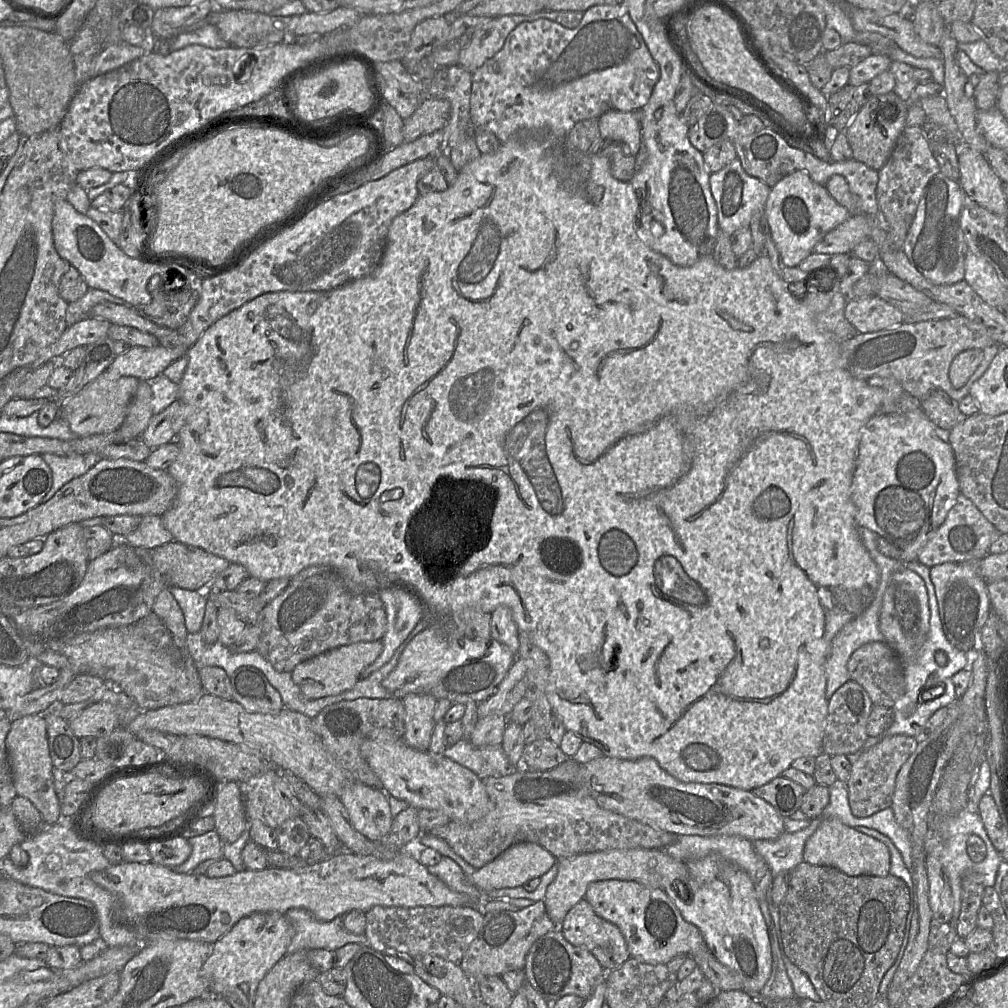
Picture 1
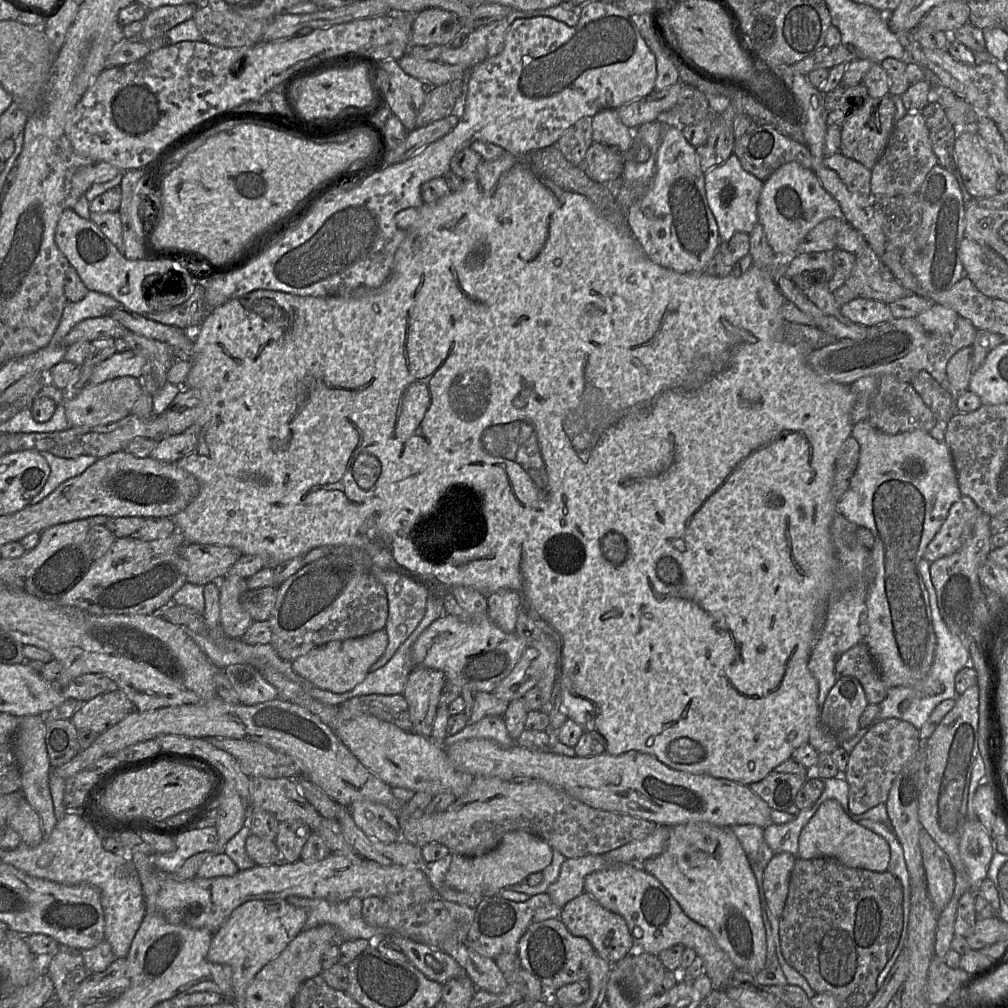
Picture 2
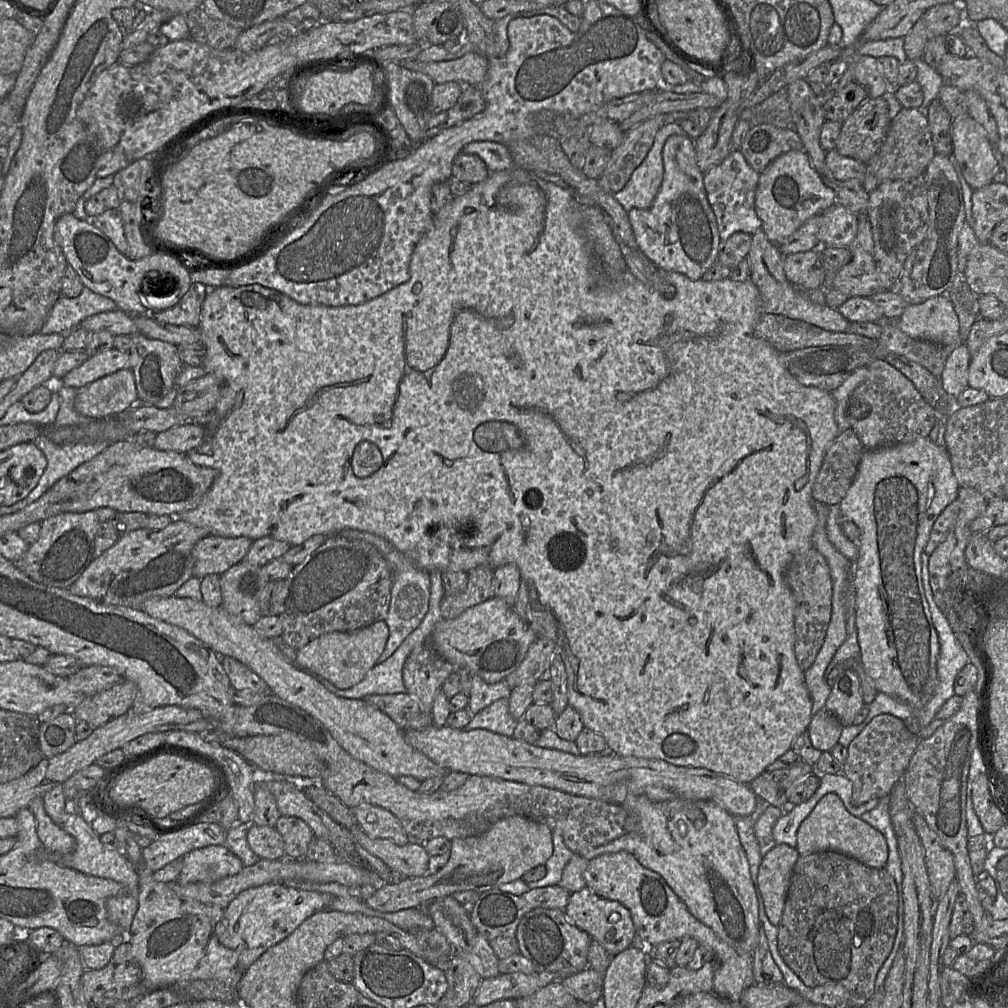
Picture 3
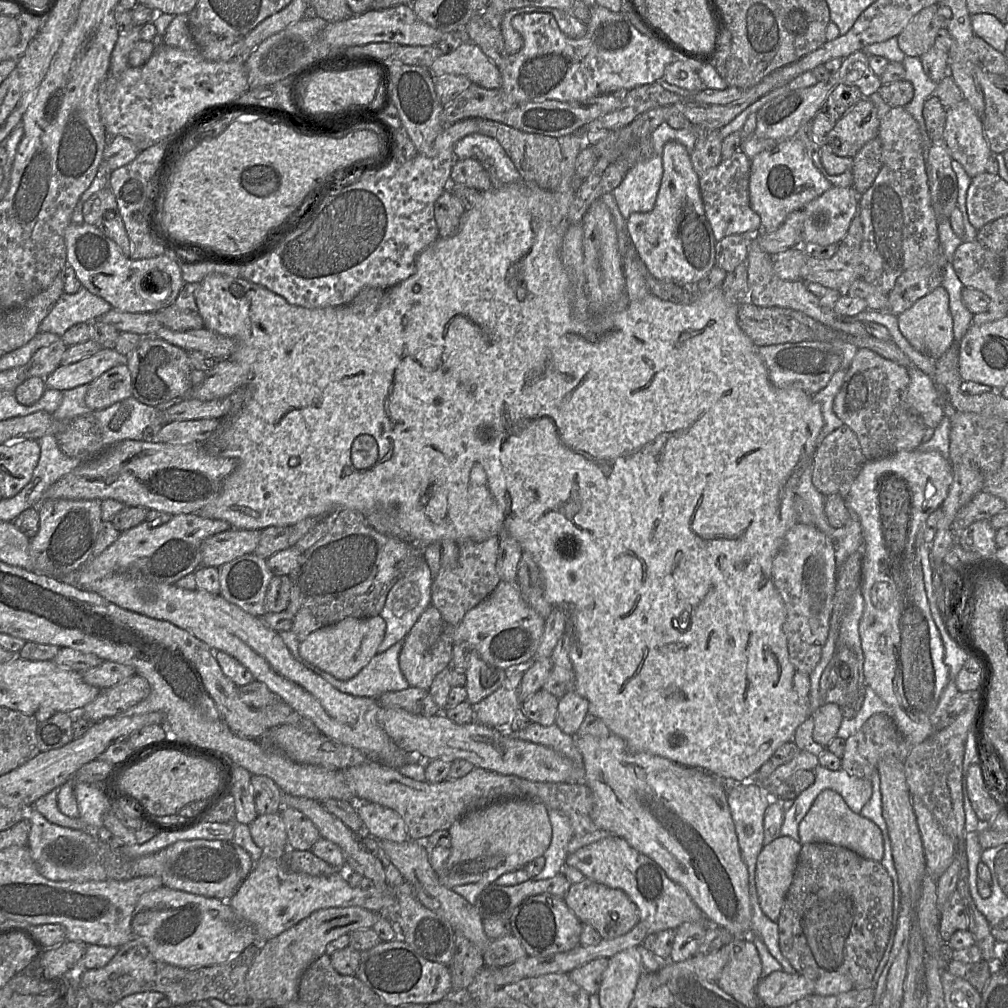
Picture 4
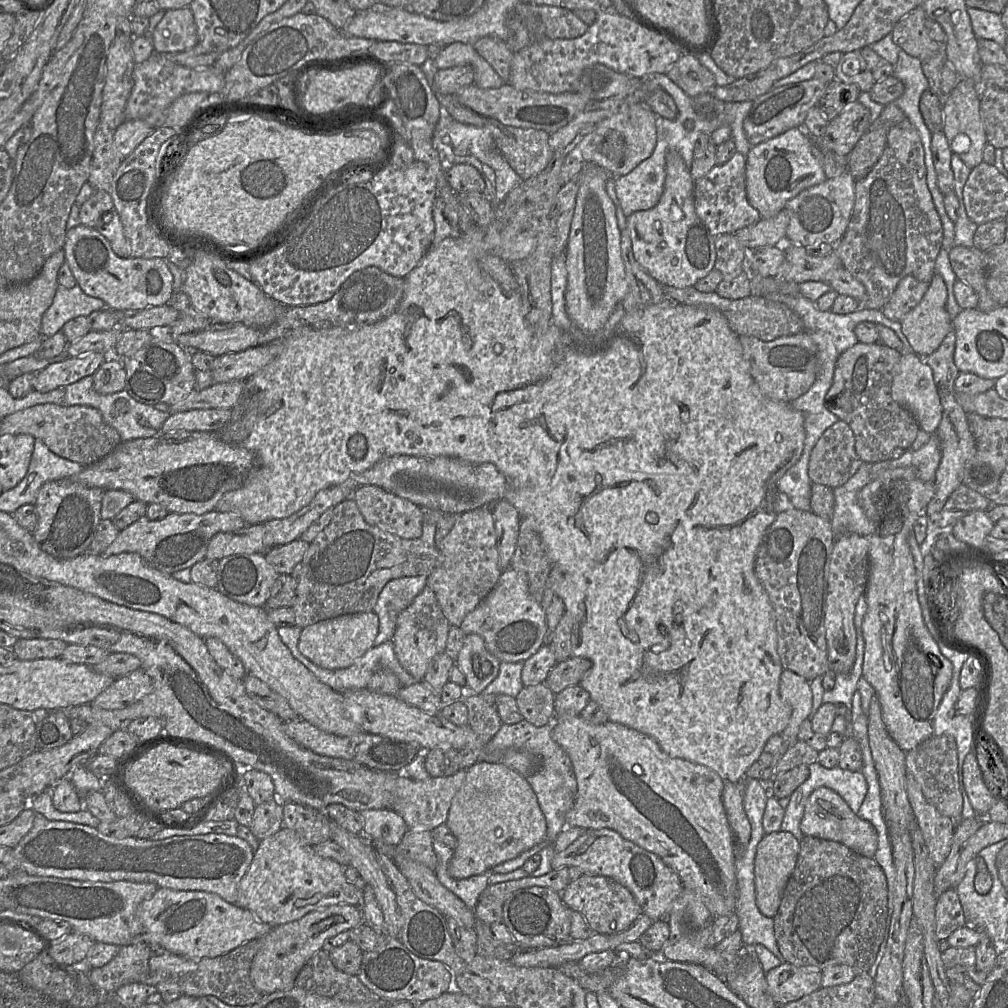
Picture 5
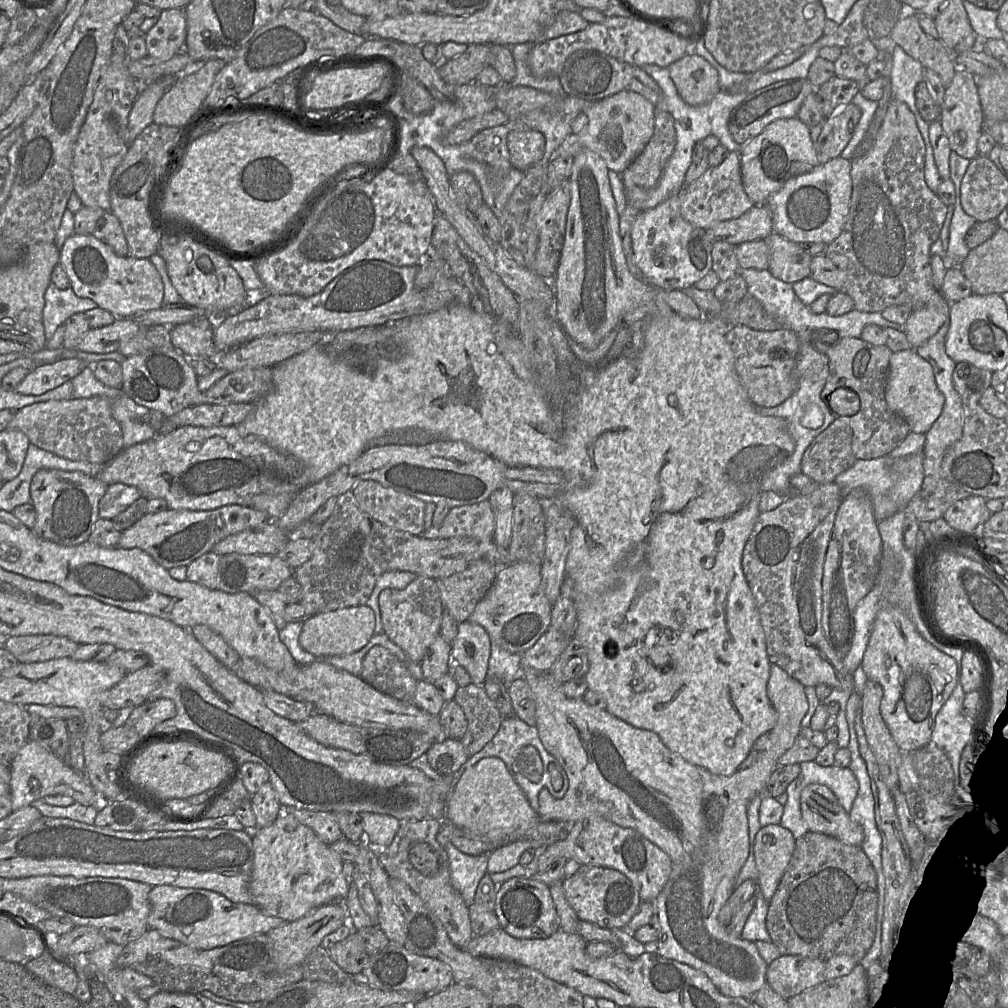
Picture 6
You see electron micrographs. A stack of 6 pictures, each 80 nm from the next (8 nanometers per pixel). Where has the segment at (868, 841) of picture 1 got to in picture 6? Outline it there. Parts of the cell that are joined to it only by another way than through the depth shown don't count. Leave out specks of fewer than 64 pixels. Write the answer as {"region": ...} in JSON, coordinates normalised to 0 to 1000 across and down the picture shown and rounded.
{"region":[[[803,778],[794,790],[795,809],[802,825],[815,826],[853,840],[855,820],[847,815],[828,788],[818,779]]]}

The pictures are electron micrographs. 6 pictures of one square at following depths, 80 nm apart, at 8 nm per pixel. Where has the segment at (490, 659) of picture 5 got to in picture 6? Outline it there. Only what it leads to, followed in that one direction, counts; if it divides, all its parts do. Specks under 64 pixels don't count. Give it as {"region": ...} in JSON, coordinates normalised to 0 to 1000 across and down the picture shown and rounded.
{"region":[[[466,615],[453,620],[453,630],[446,639],[448,658],[458,661],[466,670],[467,678],[479,681],[483,672],[485,654],[487,649],[487,637],[481,624]]]}

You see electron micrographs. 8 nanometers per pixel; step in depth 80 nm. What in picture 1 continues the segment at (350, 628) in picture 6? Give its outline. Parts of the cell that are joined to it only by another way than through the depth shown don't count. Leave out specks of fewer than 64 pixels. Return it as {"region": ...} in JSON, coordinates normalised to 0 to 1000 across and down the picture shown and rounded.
{"region":[[[377,635],[338,641],[297,658],[289,667],[290,674],[306,694],[335,689],[353,679],[359,666],[376,652],[379,645]]]}

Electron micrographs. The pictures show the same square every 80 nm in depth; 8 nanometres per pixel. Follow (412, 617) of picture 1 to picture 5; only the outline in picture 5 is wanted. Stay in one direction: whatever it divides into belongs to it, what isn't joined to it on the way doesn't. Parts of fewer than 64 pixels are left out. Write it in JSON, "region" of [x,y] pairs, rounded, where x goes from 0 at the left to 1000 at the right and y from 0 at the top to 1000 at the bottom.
{"region":[[[398,572],[386,576],[376,589],[371,608],[376,613],[376,626],[371,640],[387,636],[393,622],[394,611],[424,581],[425,572]]]}

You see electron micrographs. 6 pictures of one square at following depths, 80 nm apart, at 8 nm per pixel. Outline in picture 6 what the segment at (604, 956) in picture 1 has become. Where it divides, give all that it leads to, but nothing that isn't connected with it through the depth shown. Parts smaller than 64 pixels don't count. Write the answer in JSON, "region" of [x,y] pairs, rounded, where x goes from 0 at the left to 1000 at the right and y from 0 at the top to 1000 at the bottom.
{"region":[[[576,858],[572,865],[558,874],[561,892],[575,914],[604,923],[617,922],[631,907],[636,896],[634,886],[616,865],[586,858]]]}

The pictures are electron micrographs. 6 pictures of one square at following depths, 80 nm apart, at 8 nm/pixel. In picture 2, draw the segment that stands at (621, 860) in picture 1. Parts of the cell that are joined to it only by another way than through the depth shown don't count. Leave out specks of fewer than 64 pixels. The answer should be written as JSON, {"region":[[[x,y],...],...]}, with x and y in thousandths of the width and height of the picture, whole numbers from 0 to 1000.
{"region":[[[598,847],[597,848],[581,848],[581,849],[577,849],[573,851],[562,852],[560,856],[557,858],[556,867],[555,867],[554,872],[543,881],[542,885],[544,886],[547,894],[558,903],[564,894],[573,890],[575,887],[579,885],[579,873],[582,868],[588,865],[591,865],[591,864],[602,862],[609,857],[619,857],[619,856],[606,855],[600,852],[598,850]]]}

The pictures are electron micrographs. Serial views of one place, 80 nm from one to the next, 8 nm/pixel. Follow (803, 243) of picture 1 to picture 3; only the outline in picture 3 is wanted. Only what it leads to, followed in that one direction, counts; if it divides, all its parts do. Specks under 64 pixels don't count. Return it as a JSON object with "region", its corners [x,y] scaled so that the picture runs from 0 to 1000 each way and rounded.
{"region":[[[785,149],[772,155],[753,173],[749,209],[756,219],[756,228],[767,242],[775,242],[803,216],[813,213],[828,201],[828,190],[817,183],[798,149]]]}

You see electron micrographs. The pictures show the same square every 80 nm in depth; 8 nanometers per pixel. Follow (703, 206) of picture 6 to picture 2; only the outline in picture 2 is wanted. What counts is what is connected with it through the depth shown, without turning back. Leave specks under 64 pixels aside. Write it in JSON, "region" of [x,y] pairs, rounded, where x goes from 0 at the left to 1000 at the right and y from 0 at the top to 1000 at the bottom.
{"region":[[[726,153],[719,162],[699,172],[699,189],[703,205],[710,217],[715,240],[732,230],[744,232],[752,221],[752,199],[758,180],[740,171]]]}

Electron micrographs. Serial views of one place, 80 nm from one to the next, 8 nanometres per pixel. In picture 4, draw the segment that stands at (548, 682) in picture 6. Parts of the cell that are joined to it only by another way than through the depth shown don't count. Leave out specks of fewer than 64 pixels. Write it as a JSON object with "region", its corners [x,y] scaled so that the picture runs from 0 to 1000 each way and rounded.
{"region":[[[609,728],[602,732],[569,730],[580,764],[580,779],[588,789],[585,810],[594,823],[612,828],[646,851],[662,870],[676,879],[704,917],[719,921],[728,931],[745,927],[746,903],[742,863],[733,841],[718,780],[697,763],[682,761],[641,746],[626,746],[620,735]]]}

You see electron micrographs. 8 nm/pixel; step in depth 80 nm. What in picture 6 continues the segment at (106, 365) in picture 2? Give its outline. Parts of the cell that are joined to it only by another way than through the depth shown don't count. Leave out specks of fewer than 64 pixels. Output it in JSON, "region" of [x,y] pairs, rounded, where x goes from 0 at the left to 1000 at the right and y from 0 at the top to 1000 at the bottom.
{"region":[[[67,355],[39,362],[29,368],[17,382],[15,389],[40,392],[72,376],[88,361],[78,355]]]}

